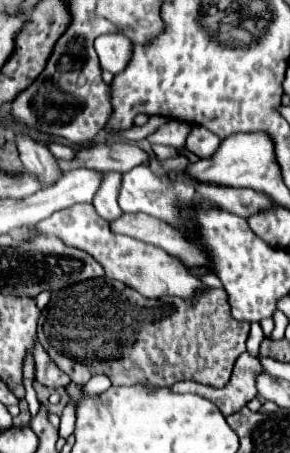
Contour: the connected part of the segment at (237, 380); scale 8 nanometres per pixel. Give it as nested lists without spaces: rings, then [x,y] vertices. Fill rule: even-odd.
[[[244,353],[238,357],[238,361],[234,365],[234,371],[232,371],[228,385],[224,385],[222,389],[212,389],[212,387],[196,383],[196,381],[178,381],[170,387],[170,391],[172,393],[200,395],[200,397],[212,401],[228,417],[236,411],[240,411],[248,401],[252,401],[256,397],[254,377],[260,371],[262,371],[260,361],[250,357],[248,353]]]

